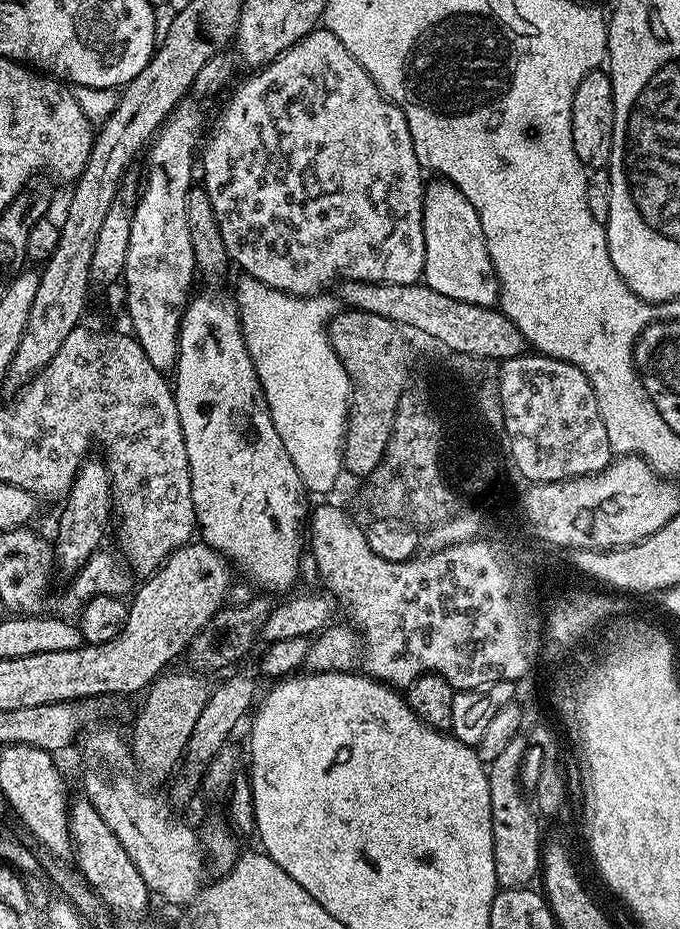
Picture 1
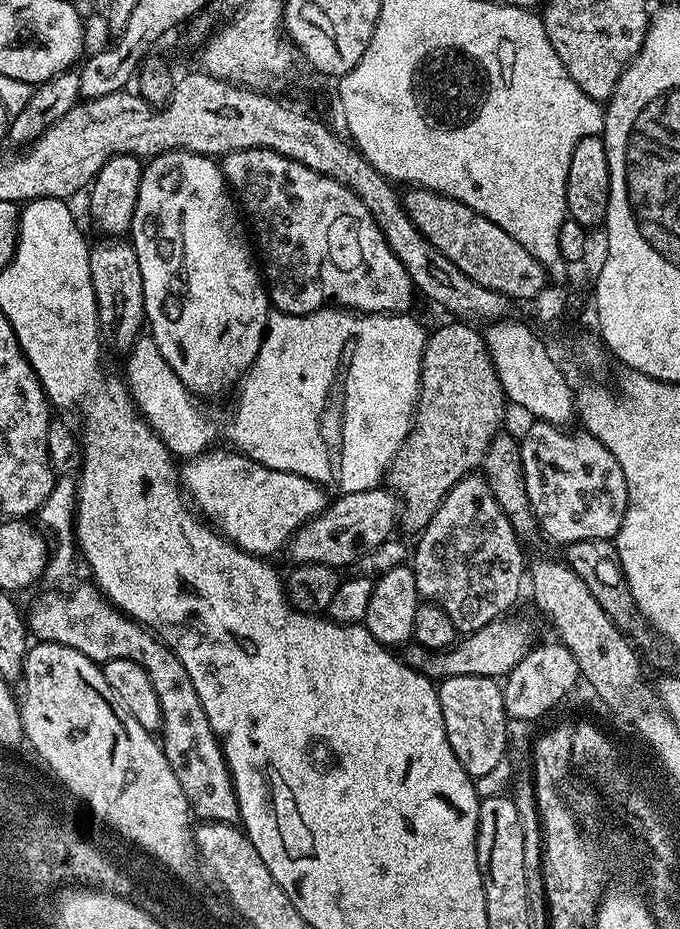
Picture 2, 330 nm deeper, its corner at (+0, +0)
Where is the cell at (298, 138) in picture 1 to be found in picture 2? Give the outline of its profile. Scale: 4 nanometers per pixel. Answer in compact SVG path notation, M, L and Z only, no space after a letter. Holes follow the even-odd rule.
M272 148L229 152L223 157L222 171L254 233L254 244L273 309L295 316L329 306L339 306L357 314L404 314L411 309L408 307L412 304L414 289L410 274L394 250L390 250L378 222L374 222L357 192L351 192L334 178L318 174L310 170L310 166L286 158Z

